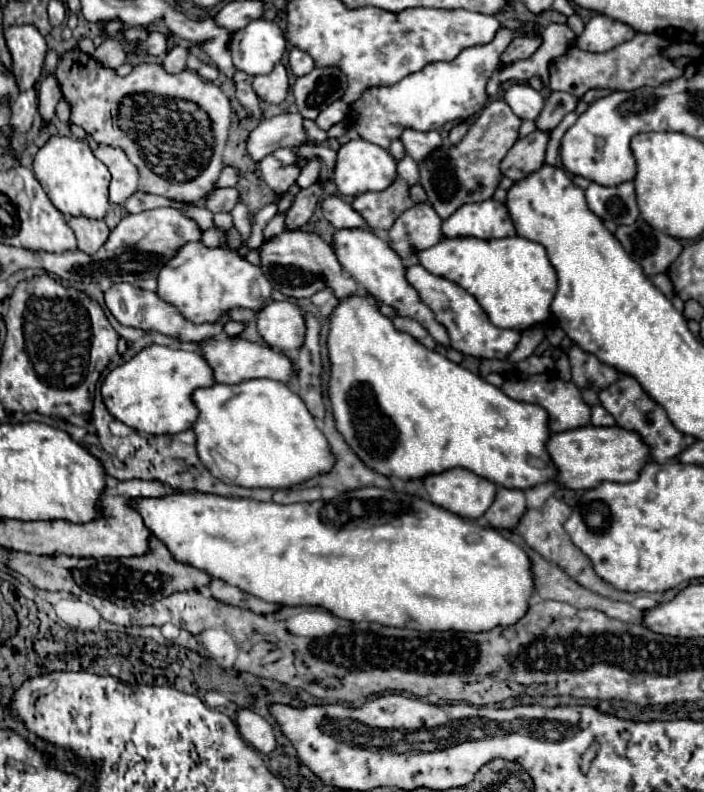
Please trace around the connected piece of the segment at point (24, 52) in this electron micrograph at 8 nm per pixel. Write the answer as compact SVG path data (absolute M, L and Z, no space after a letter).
M24 24L6 28L4 38L12 54L14 76L20 90L32 88L36 76L40 76L44 70L44 58L48 50L44 36L32 24Z

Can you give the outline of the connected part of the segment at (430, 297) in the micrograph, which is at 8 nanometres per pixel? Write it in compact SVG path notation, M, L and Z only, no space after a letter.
M420 264L410 266L406 272L408 282L418 290L420 298L424 304L428 304L438 322L442 322L450 334L450 346L456 348L462 354L474 356L474 358L498 358L504 360L520 342L520 332L518 330L504 330L504 328L496 328L494 324L490 324L488 314L482 310L482 306L476 302L476 298L472 294L468 294L464 288L460 288L458 284L434 276L430 274L426 268L422 268Z

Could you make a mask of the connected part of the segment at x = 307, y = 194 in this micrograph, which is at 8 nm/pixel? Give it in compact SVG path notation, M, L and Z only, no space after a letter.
M318 180L312 186L300 190L298 196L292 200L292 208L286 214L286 228L296 230L302 224L306 224L310 220L314 208L316 208L322 192L324 192L324 182L322 180Z

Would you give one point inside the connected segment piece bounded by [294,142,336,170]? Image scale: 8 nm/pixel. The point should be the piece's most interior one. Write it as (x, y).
(323, 151)

